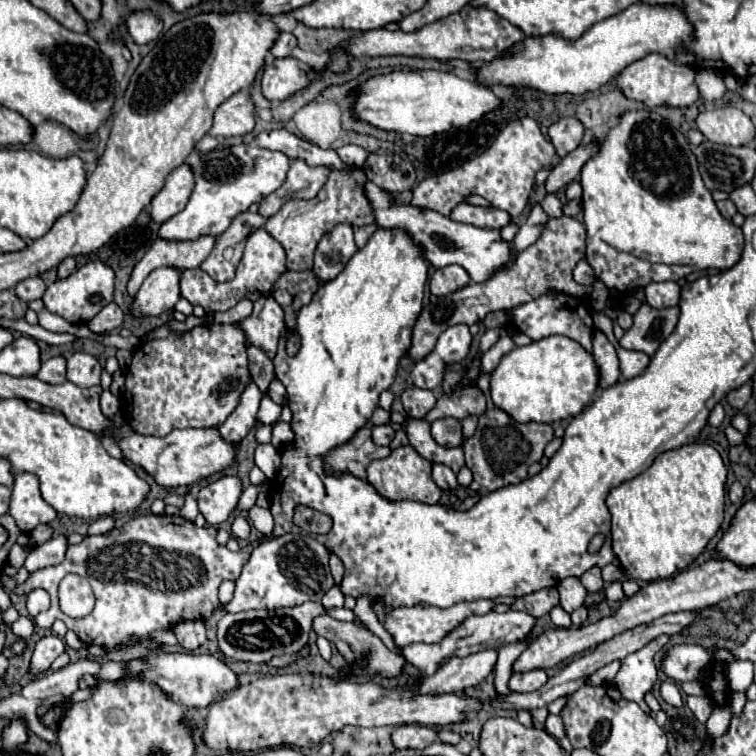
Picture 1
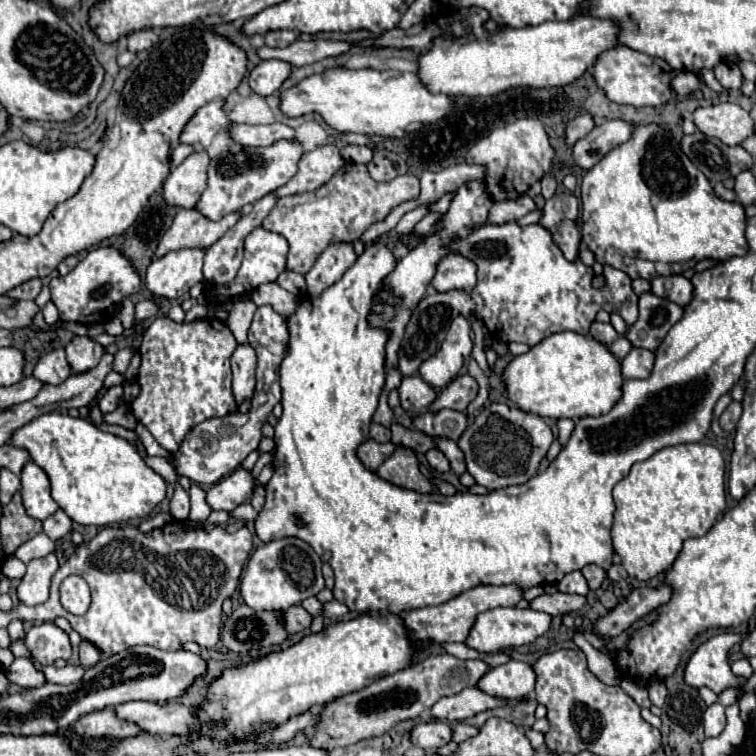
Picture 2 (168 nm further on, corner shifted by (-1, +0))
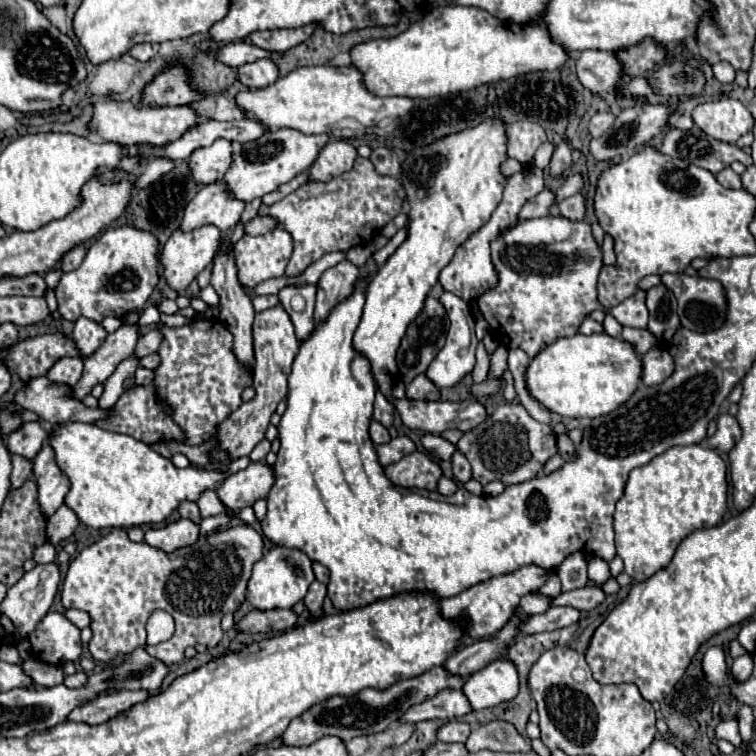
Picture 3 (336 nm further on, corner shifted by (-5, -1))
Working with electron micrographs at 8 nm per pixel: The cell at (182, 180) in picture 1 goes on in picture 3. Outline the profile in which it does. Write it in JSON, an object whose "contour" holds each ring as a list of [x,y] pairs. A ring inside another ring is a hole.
{"contour":[[[216,140],[212,146],[198,148],[188,158],[190,174],[194,184],[206,186],[216,184],[226,174],[226,168],[230,166],[232,156],[232,144],[228,140]]]}

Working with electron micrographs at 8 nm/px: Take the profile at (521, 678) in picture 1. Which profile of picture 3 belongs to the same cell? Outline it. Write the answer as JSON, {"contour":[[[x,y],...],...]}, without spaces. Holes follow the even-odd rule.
{"contour":[[[494,660],[486,668],[474,672],[462,692],[468,696],[474,710],[494,708],[512,700],[518,694],[518,670],[510,660]]]}

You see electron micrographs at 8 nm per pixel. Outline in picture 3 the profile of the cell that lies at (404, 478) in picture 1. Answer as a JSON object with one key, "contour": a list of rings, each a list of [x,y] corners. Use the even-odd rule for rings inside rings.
{"contour":[[[422,452],[406,454],[396,464],[384,468],[386,476],[402,488],[422,488],[422,490],[436,490],[436,482],[442,474],[440,466]]]}

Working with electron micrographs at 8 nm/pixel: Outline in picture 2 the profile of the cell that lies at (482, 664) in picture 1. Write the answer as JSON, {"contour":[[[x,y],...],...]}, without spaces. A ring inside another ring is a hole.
{"contour":[[[448,653],[426,657],[424,661],[408,669],[386,675],[360,691],[354,691],[350,695],[344,695],[326,703],[318,713],[320,719],[308,731],[310,745],[332,751],[336,747],[346,747],[362,739],[380,737],[392,731],[400,721],[416,719],[426,709],[430,709],[440,697],[456,695],[466,687],[474,687],[476,681],[486,671],[488,671],[488,665],[484,661],[462,661]]]}

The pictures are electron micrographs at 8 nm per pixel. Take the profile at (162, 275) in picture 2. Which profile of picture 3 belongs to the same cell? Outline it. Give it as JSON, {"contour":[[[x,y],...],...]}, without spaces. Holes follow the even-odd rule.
{"contour":[[[214,226],[198,228],[194,232],[186,232],[186,234],[176,230],[174,236],[170,236],[170,240],[164,244],[164,250],[162,250],[162,256],[160,256],[166,284],[176,292],[184,292],[192,284],[192,280],[206,266],[212,264],[212,260],[216,256],[216,250],[220,246],[220,238],[222,238],[222,232],[218,232],[218,228],[214,228]]]}

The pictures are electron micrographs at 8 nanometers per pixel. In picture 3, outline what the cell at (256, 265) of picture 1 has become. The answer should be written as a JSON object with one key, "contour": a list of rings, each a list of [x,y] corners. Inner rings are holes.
{"contour":[[[280,226],[258,236],[244,234],[234,244],[234,256],[240,284],[252,288],[264,280],[284,276],[292,256],[292,236]]]}

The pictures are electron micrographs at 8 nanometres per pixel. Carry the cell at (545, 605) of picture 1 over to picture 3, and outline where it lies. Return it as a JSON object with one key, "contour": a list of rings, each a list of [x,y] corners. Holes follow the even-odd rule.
{"contour":[[[586,586],[552,598],[550,606],[572,606],[576,610],[594,610],[602,600],[604,600],[604,592],[600,586]]]}

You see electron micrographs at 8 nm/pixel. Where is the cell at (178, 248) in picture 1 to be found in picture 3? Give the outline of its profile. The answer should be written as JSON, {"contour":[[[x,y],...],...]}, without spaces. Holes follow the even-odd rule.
{"contour":[[[208,184],[198,190],[198,194],[190,200],[184,210],[182,232],[192,232],[200,226],[212,224],[220,232],[232,230],[244,212],[244,204],[234,200],[230,192],[226,192],[224,184]]]}

